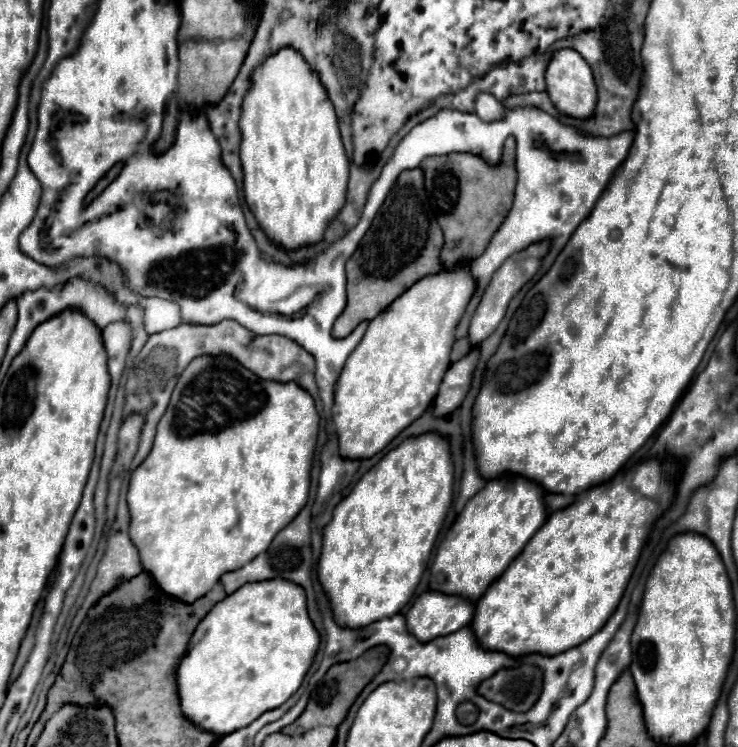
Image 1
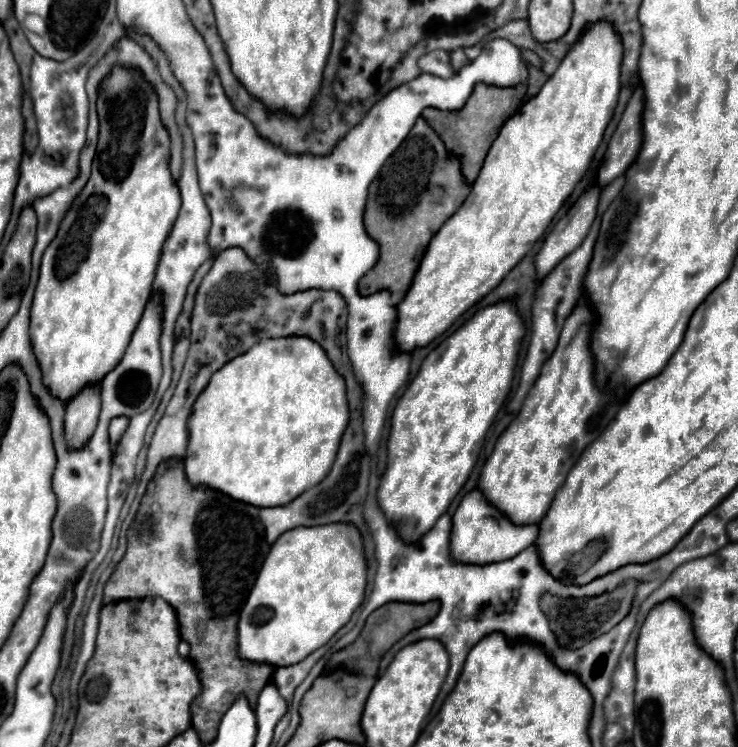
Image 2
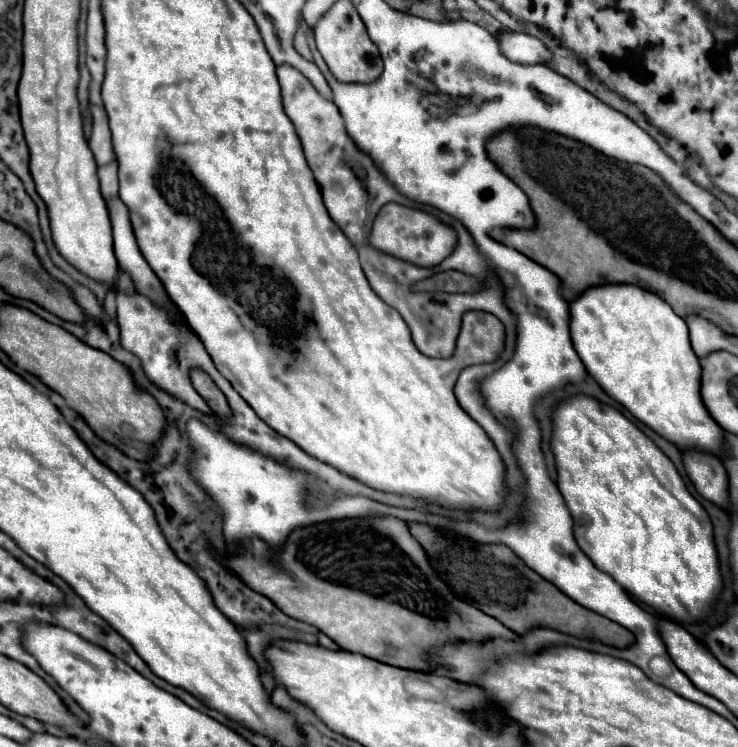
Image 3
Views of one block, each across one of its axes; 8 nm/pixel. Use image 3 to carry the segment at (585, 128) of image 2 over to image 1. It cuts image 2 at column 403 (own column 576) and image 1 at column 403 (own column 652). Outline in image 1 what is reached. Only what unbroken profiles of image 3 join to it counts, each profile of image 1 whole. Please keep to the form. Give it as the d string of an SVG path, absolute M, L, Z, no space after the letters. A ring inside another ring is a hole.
M470 264L454 272L438 272L434 276L422 278L410 290L406 290L398 300L394 300L380 316L370 320L366 336L360 340L358 348L348 356L336 386L334 386L334 406L332 424L338 434L338 454L346 460L372 458L384 450L406 426L410 426L420 414L426 412L434 400L438 386L450 366L450 350L454 344L454 328L462 318L468 300L474 294L474 280L470 280Z

